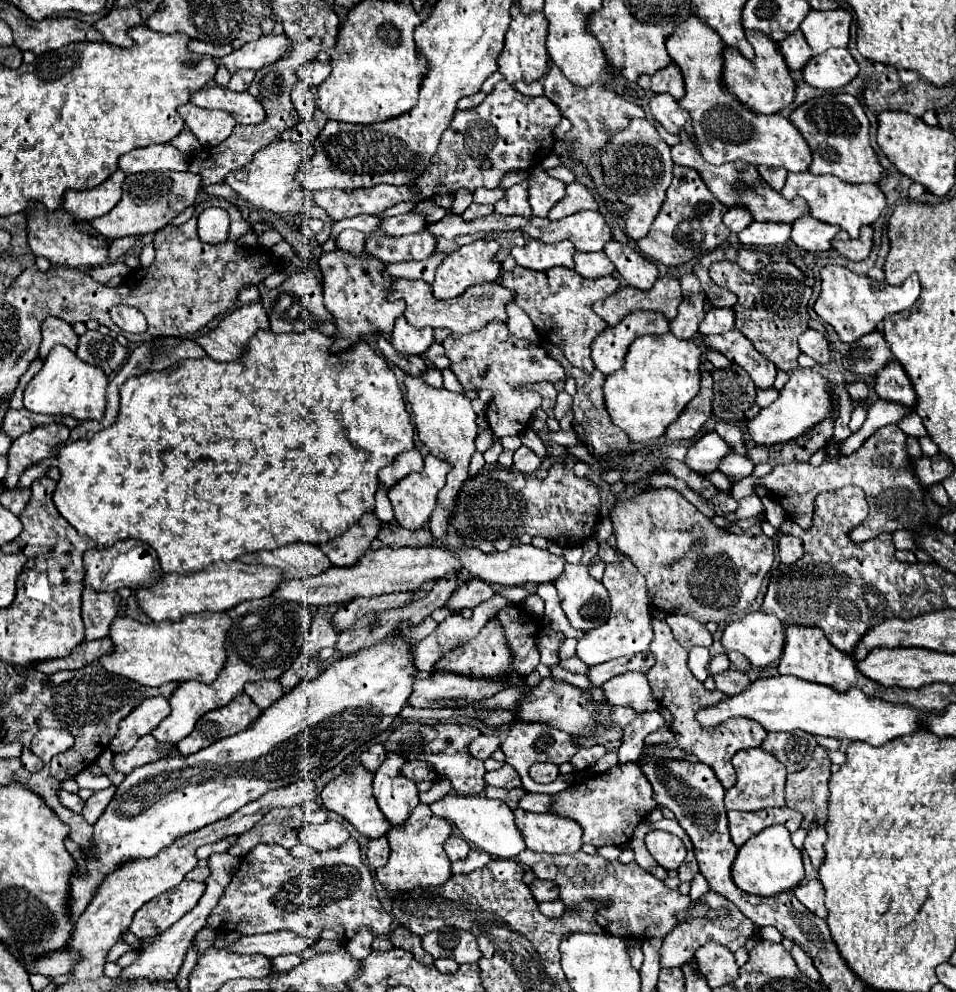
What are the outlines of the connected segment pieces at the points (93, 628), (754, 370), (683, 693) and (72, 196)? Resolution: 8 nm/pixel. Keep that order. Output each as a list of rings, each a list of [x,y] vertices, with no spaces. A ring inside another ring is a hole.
[[[85,587],[81,595],[81,617],[85,625],[85,641],[95,641],[109,635],[111,623],[117,617],[121,597],[117,593],[97,593]]]
[[[733,329],[733,331],[721,333],[721,335],[701,335],[701,341],[703,341],[705,349],[719,351],[731,363],[741,365],[749,373],[749,377],[753,379],[755,387],[767,389],[773,385],[777,367],[769,359],[765,359],[753,347],[753,343],[745,335],[741,335],[741,331]]]
[[[653,619],[653,631],[655,631],[655,637],[651,641],[651,651],[657,659],[657,663],[649,669],[647,679],[649,679],[649,685],[653,689],[653,695],[655,699],[667,707],[673,715],[673,723],[671,723],[671,731],[677,739],[677,745],[679,749],[691,753],[697,757],[697,761],[709,765],[717,779],[721,781],[721,785],[725,789],[733,787],[735,785],[735,769],[731,765],[731,757],[745,749],[745,747],[759,747],[765,739],[765,729],[759,725],[759,723],[753,723],[751,719],[729,719],[725,723],[721,723],[719,727],[707,731],[703,729],[699,723],[695,723],[695,713],[703,707],[709,707],[711,703],[717,703],[717,699],[725,699],[727,695],[723,695],[721,691],[707,691],[703,687],[703,683],[699,683],[693,673],[689,671],[687,667],[687,651],[675,641],[669,625],[665,621],[659,621],[659,619]]]
[[[117,169],[105,183],[101,183],[97,189],[91,191],[67,191],[63,209],[73,215],[77,221],[91,221],[115,207],[115,203],[121,199],[121,183],[125,179],[125,173]]]

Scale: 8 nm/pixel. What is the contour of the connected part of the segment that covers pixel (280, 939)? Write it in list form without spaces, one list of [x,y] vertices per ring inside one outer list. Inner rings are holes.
[[[275,931],[275,933],[265,933],[265,935],[239,937],[239,941],[233,943],[231,947],[227,947],[227,951],[241,953],[241,955],[261,953],[261,955],[273,959],[277,955],[299,953],[313,943],[317,943],[317,939],[305,939],[301,935],[293,935],[293,931]]]

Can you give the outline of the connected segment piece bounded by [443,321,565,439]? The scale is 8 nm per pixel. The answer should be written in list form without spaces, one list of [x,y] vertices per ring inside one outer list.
[[[491,321],[475,333],[451,333],[443,339],[443,347],[451,359],[451,371],[465,389],[481,387],[493,391],[493,399],[485,413],[495,439],[503,435],[521,435],[521,431],[527,429],[533,411],[541,405],[539,395],[519,395],[515,393],[515,385],[535,381],[559,383],[565,379],[565,369],[559,361],[551,359],[543,347],[511,335],[505,323]]]

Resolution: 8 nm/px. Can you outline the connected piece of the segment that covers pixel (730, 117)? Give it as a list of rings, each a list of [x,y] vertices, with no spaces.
[[[691,17],[681,23],[667,39],[667,51],[671,59],[679,65],[685,79],[685,97],[679,101],[679,105],[687,109],[693,119],[695,141],[705,161],[721,165],[741,159],[751,165],[783,167],[787,171],[807,171],[811,165],[811,151],[801,133],[797,133],[793,123],[789,123],[789,119],[777,113],[759,115],[739,103],[729,91],[723,91],[723,47],[725,43],[719,39],[719,35],[697,17]]]

